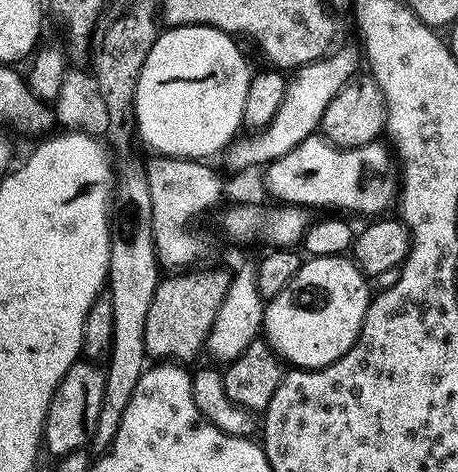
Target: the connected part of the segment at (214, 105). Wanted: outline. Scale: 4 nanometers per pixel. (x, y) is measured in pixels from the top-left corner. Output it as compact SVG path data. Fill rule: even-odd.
M174 26L165 28L158 33L157 43L151 48L151 52L145 61L145 67L142 68L140 76L137 77L137 101L135 103L135 121L137 124L137 134L153 149L158 155L166 158L179 158L182 160L209 160L212 154L217 154L226 149L234 138L238 137L242 129L244 120L244 102L248 98L248 86L251 77L249 62L241 55L241 50L236 46L234 39L215 29L213 26Z

